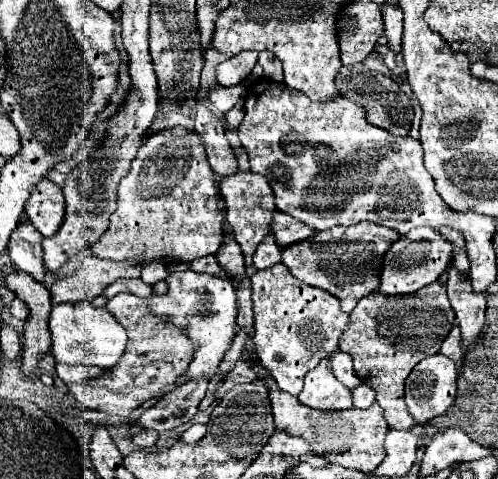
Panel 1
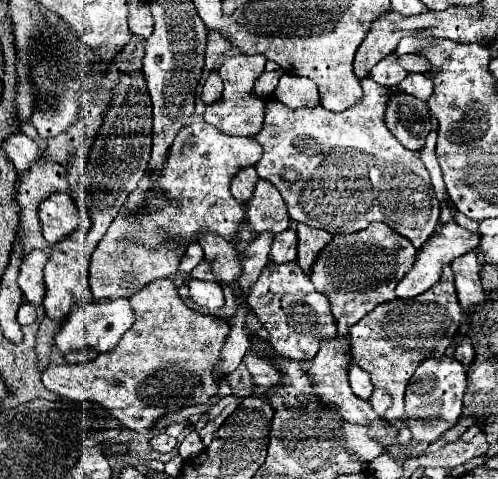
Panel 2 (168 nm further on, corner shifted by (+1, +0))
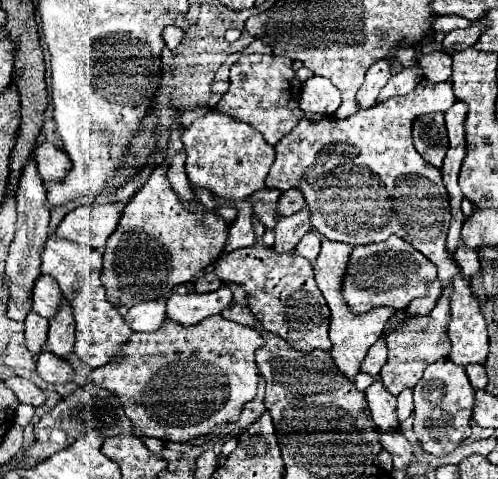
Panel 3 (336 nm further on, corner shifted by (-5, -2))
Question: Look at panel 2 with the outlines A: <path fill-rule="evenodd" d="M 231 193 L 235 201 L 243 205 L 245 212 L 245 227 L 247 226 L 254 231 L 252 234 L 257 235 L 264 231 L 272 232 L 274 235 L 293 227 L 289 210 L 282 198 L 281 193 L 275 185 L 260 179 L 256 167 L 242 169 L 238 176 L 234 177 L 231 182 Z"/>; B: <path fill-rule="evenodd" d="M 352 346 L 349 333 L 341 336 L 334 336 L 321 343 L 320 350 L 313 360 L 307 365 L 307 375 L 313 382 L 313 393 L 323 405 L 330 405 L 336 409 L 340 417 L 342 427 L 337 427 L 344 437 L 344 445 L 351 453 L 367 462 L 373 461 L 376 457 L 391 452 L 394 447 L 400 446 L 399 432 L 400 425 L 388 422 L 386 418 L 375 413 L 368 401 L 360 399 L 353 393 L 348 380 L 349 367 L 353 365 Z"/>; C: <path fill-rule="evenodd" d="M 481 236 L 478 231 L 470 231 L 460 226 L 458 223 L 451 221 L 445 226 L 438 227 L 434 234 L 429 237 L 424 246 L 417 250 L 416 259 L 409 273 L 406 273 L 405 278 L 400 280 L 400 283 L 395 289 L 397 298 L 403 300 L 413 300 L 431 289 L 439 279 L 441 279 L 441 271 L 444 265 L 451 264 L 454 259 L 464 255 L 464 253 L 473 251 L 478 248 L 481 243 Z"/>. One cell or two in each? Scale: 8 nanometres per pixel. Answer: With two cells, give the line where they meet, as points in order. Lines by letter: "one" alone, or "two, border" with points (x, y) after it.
A: two, border (261, 180), (253, 188), (252, 196), (243, 205)
B: two, border (340, 421), (345, 419), (348, 422), (364, 425), (369, 430), (369, 434), (385, 451)
C: one

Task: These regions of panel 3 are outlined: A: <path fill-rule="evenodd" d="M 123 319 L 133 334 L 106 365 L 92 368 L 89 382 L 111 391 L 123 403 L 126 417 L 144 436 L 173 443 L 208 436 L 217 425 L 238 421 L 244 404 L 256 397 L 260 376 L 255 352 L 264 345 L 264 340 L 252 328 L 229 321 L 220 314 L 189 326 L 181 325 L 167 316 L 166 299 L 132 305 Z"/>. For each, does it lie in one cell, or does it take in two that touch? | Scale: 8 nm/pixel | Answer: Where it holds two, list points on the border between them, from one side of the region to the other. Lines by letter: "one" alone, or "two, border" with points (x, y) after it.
A: two, border (166, 315), (156, 330), (133, 332)

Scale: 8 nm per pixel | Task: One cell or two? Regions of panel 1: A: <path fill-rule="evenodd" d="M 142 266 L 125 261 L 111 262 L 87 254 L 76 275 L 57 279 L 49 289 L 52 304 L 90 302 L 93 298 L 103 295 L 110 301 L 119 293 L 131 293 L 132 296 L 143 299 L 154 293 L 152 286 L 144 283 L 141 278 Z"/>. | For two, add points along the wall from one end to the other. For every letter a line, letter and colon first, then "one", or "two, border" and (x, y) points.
A: two, border (140, 277), (117, 278), (108, 283), (102, 289), (102, 293)

